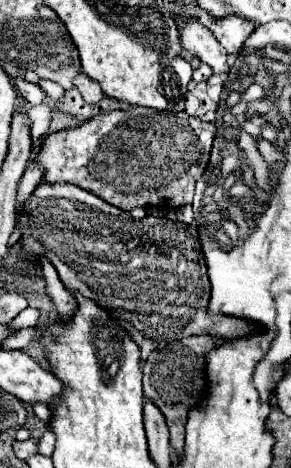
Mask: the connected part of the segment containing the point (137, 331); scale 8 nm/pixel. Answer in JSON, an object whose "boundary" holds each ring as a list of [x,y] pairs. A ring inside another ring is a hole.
{"boundary":[[[42,183],[34,189],[30,199],[22,205],[18,213],[18,227],[22,231],[20,243],[22,253],[18,255],[18,263],[22,265],[20,275],[30,277],[30,271],[36,267],[42,269],[40,259],[52,261],[60,277],[68,277],[68,291],[82,293],[86,299],[92,299],[100,305],[110,317],[128,331],[128,335],[138,343],[142,351],[142,361],[160,347],[168,343],[192,337],[192,335],[210,335],[214,339],[232,341],[238,337],[248,337],[258,331],[256,323],[248,323],[242,317],[232,315],[212,315],[208,311],[210,301],[210,279],[208,265],[202,253],[202,245],[198,239],[198,229],[186,225],[182,221],[172,221],[166,217],[146,215],[144,219],[134,219],[128,211],[120,211],[96,195],[72,187],[72,185],[48,185]]]}

